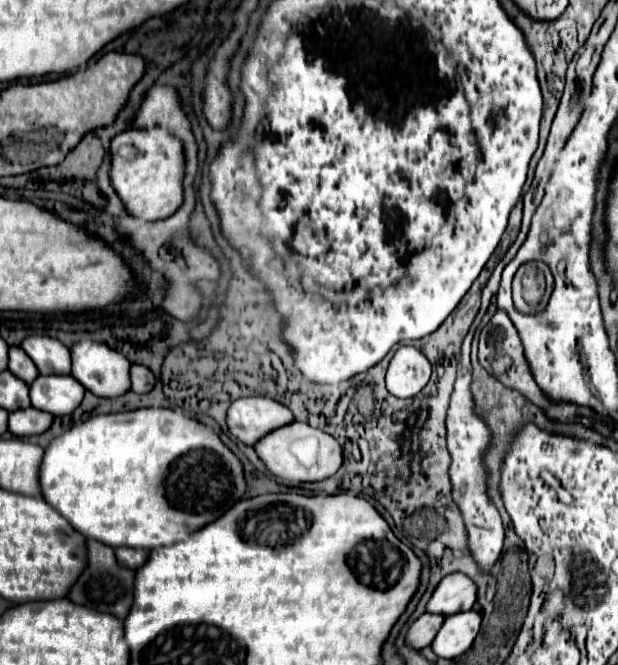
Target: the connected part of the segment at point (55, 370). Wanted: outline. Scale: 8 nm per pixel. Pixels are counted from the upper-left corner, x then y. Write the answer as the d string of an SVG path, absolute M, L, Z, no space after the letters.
M30 336L20 346L34 360L40 374L70 374L70 350L60 340Z

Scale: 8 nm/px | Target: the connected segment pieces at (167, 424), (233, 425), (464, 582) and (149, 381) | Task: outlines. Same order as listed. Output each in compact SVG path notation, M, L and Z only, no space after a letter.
M140 408L140 410L132 410L132 412L102 414L102 416L94 416L86 422L82 422L80 426L74 426L72 430L54 438L50 442L50 446L46 448L46 454L44 454L44 460L40 466L40 484L42 484L44 500L50 506L54 506L84 536L100 540L112 548L128 546L128 548L146 548L146 550L158 548L158 546L168 546L168 544L174 544L178 540L184 540L192 532L218 520L218 516L222 516L228 508L232 508L236 502L240 502L248 490L248 484L244 478L244 466L242 466L240 458L220 440L220 436L210 426L206 426L206 424L202 424L190 416L184 416L178 410L172 412L168 408Z
M268 396L238 398L228 410L230 434L248 446L254 446L266 432L290 422L294 422L292 410Z
M452 572L446 578L442 578L426 610L446 616L466 612L472 610L472 606L476 604L476 594L478 594L478 586L466 574Z
M134 364L130 368L130 376L132 376L132 392L138 392L138 394L150 392L156 384L154 374L146 366L140 366L140 364Z

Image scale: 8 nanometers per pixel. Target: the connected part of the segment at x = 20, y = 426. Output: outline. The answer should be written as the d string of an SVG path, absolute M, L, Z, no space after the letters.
M26 408L26 410L16 410L10 412L10 422L8 422L8 430L14 436L34 436L34 434L42 434L52 426L54 416L36 408Z

